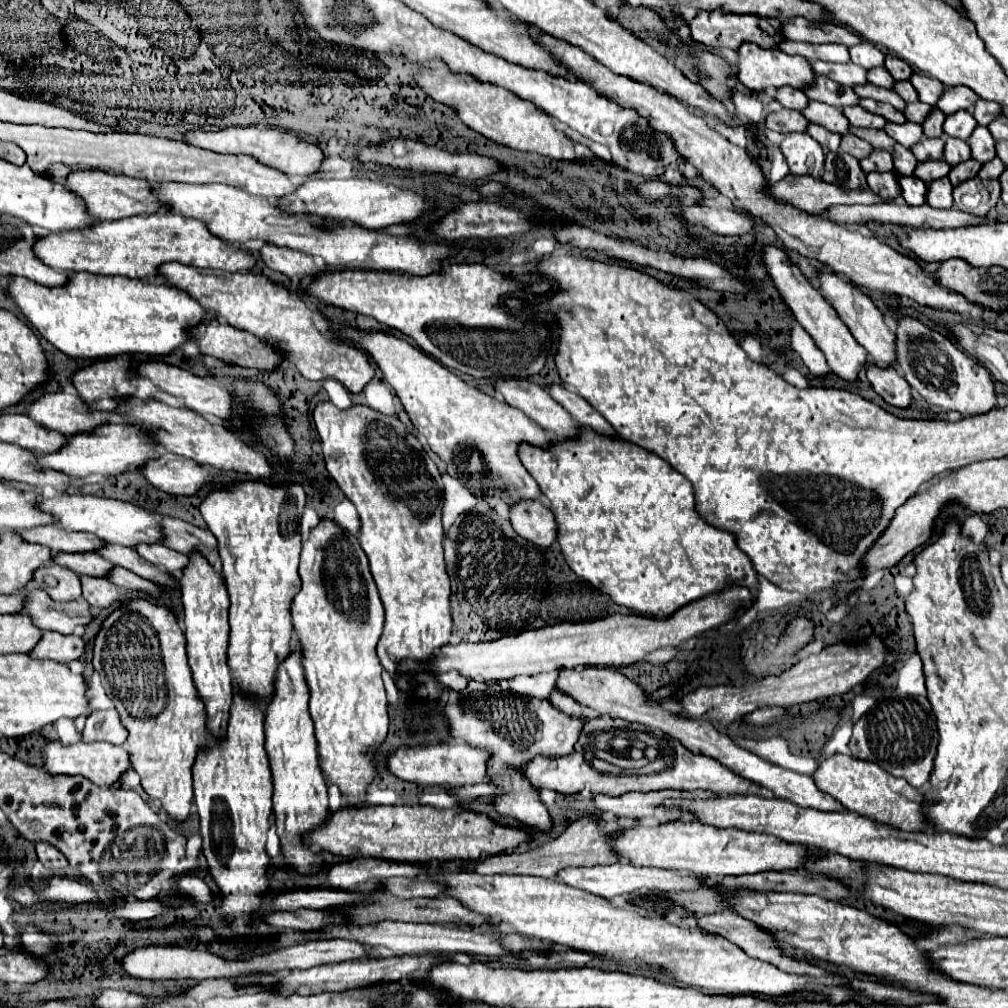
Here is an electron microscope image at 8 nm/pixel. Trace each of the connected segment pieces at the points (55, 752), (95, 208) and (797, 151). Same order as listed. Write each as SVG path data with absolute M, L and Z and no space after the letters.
M47 740L43 750L43 770L49 774L79 774L91 780L97 786L111 786L117 778L129 768L129 754L125 746L111 746L107 742L77 742L77 744L61 744L59 740Z
M87 170L87 172L71 172L71 176L67 176L63 180L63 186L69 188L77 198L81 198L85 202L87 212L95 218L95 220L119 220L119 218L127 218L127 216L135 216L135 214L153 214L161 210L161 204L151 196L149 192L149 182L147 180L137 180L137 178L129 178L129 176L115 176L115 174L107 174L107 172L95 172L95 170Z
M807 132L787 134L781 142L781 152L783 152L793 176L809 174L813 178L821 178L825 154Z

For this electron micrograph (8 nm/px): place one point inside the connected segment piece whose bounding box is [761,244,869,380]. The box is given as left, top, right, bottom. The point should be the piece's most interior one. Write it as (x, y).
(845, 355)

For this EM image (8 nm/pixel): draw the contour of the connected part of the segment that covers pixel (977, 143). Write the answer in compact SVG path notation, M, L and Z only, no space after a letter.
M977 126L975 132L971 134L969 138L969 146L971 146L971 152L973 152L973 158L981 164L993 160L997 156L995 152L995 140L989 132L989 128L983 128L983 126Z

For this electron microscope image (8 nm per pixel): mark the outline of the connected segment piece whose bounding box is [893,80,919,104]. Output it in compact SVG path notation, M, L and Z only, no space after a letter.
M901 80L901 82L895 82L895 88L893 88L907 104L911 104L911 102L917 102L919 100L919 96L915 94L915 88L911 86L911 82L909 80Z

